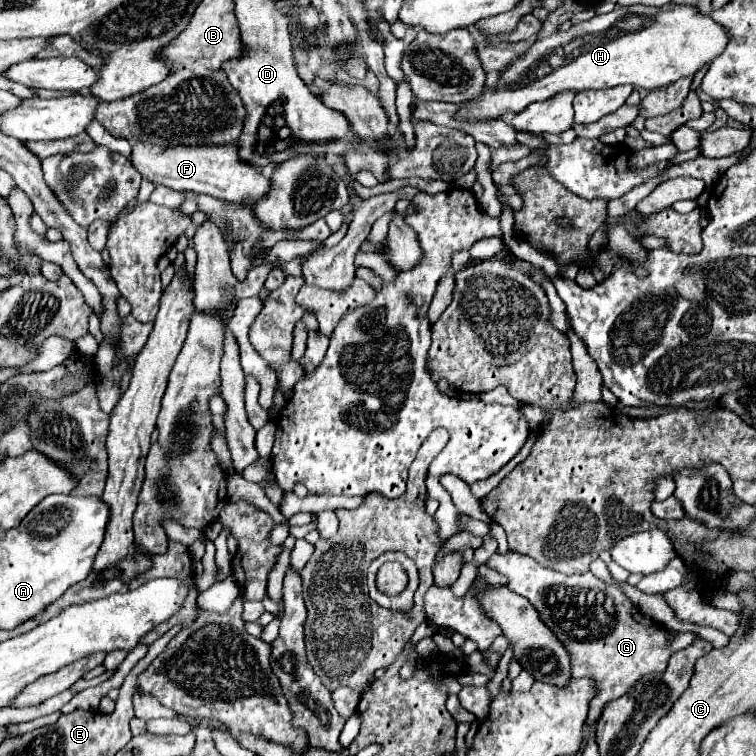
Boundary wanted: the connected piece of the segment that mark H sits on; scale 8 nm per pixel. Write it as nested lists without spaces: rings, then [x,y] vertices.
[[[664,5],[616,7],[612,13],[596,15],[590,21],[576,23],[568,31],[536,39],[504,71],[496,87],[484,87],[482,95],[460,103],[456,119],[460,121],[494,121],[506,111],[520,113],[530,103],[552,99],[562,91],[580,93],[584,89],[608,89],[616,85],[634,85],[636,89],[668,87],[714,61],[728,43],[728,35],[710,15],[700,15],[692,7]]]

